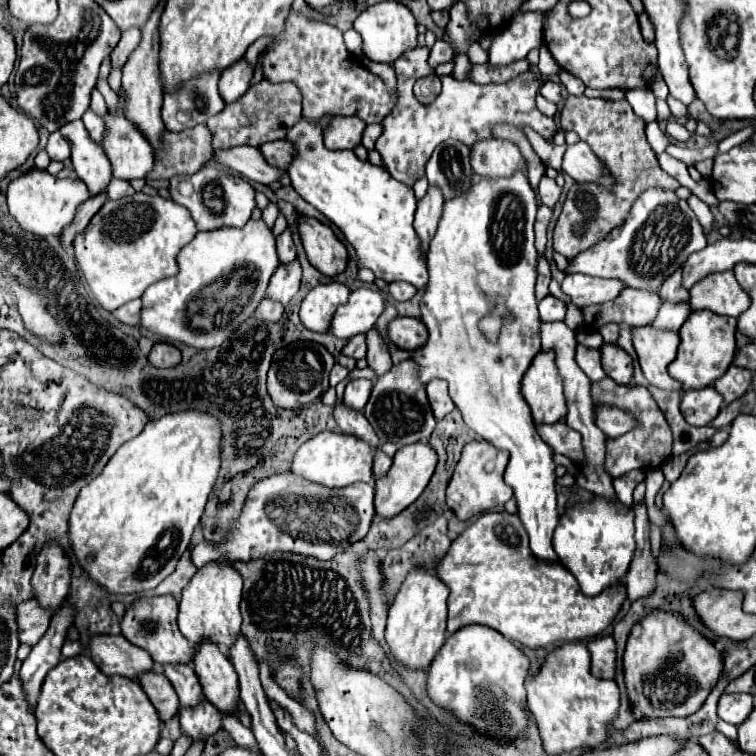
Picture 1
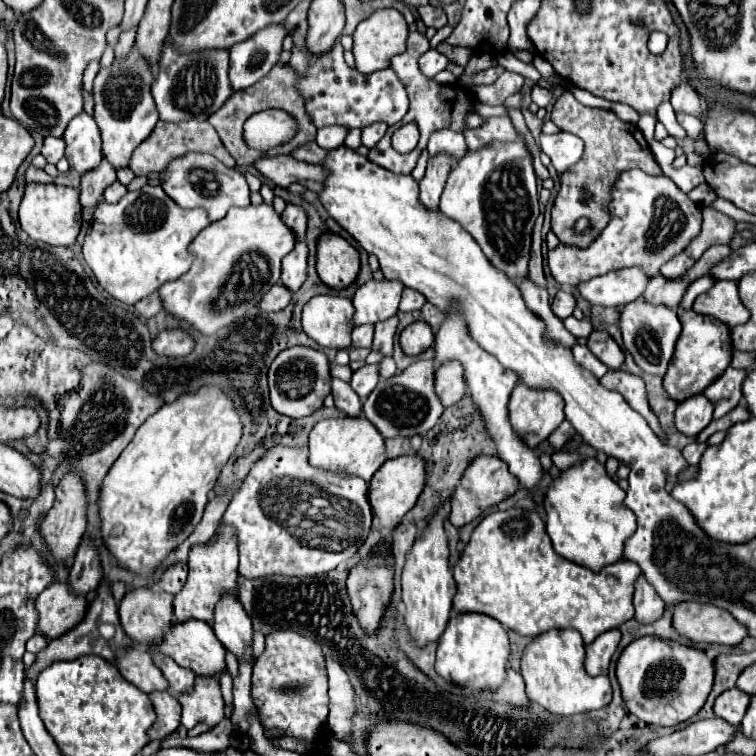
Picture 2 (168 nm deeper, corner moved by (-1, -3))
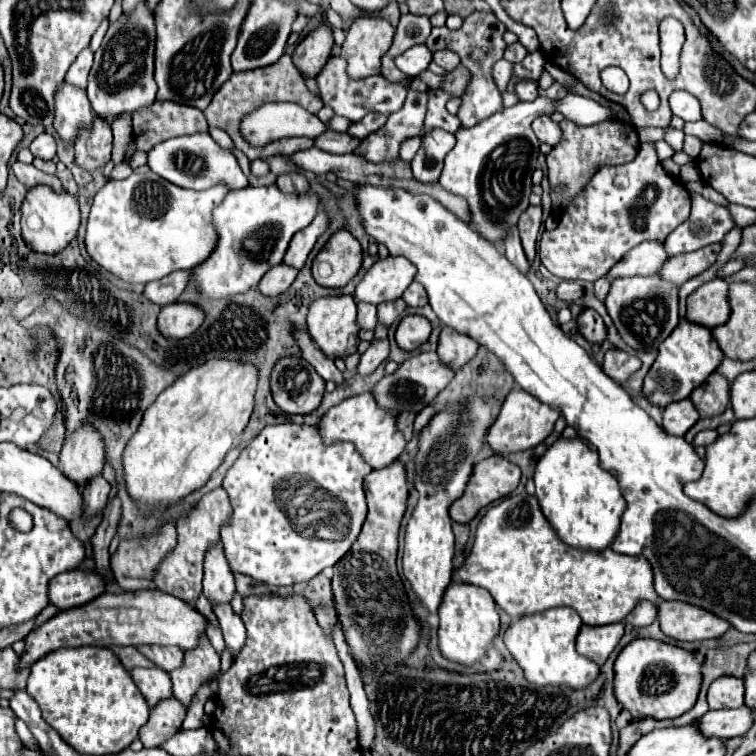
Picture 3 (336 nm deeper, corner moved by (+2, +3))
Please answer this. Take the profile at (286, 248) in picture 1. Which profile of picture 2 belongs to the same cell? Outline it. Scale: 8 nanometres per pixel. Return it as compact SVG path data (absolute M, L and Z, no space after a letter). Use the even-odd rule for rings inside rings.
M287 205L285 211L283 211L283 215L281 215L281 219L283 219L283 223L295 233L297 241L301 241L301 239L305 237L307 215L305 215L305 211L303 211L301 207L297 207L297 205Z

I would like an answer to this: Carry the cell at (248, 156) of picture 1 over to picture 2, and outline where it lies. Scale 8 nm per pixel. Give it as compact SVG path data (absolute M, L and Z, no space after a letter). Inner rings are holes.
M277 155L277 157L261 157L255 163L255 169L273 181L279 187L289 187L295 181L311 179L319 181L323 179L323 171L319 171L319 165L309 165L309 163L299 163L291 159L291 155Z

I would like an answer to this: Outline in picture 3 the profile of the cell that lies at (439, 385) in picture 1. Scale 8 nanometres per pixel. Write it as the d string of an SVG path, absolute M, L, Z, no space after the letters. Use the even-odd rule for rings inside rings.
M442 327L440 339L438 339L438 355L440 359L444 359L446 365L452 365L452 369L456 371L460 365L464 365L464 361L470 361L476 355L478 343L464 335L458 333L450 327Z

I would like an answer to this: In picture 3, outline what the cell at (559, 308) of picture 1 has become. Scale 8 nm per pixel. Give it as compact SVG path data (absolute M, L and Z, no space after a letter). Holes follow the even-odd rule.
M562 281L558 285L558 297L566 303L574 303L578 301L580 297L584 297L584 287L576 281Z

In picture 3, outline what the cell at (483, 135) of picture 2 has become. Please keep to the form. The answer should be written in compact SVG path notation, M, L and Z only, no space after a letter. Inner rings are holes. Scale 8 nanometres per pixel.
M476 11L476 13L470 13L464 19L460 29L452 31L448 27L432 27L432 33L426 39L426 47L432 53L436 53L440 49L450 49L450 51L460 55L462 65L470 71L470 83L466 85L466 91L460 97L462 105L458 109L458 119L460 119L462 127L474 127L476 123L484 121L492 113L500 111L500 107L502 107L500 91L498 91L498 87L496 87L496 83L492 79L492 67L504 55L504 49L506 49L506 43L502 39L504 31L506 31L506 27L496 19L494 13Z

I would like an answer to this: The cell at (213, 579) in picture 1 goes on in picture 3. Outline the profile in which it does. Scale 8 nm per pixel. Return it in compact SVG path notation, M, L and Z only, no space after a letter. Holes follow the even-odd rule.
M222 487L206 493L194 509L190 509L184 517L178 519L176 531L178 531L178 541L176 547L160 561L160 565L154 571L154 583L160 591L170 593L186 603L192 603L200 593L202 593L202 559L208 549L208 545L220 541L220 527L228 521L230 517L230 501L228 495Z

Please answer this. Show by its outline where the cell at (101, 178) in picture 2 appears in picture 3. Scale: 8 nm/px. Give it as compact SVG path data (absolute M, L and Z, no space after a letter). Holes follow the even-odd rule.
M94 115L90 129L80 129L76 137L76 163L82 169L94 171L104 167L112 153L112 129L106 119Z

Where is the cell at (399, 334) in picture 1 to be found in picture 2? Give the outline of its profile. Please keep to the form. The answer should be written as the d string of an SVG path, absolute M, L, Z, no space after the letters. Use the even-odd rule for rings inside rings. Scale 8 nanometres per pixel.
M415 321L401 331L399 343L405 355L419 355L433 345L433 331L425 321Z

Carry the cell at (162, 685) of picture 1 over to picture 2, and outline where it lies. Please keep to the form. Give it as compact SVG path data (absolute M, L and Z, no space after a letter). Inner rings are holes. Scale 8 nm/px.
M153 691L149 695L149 699L151 699L155 713L157 713L157 721L149 729L149 737L161 741L179 727L181 703L167 691Z

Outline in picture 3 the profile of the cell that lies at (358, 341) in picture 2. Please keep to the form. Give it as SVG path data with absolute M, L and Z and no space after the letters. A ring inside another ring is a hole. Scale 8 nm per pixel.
M360 301L358 303L358 323L362 329L374 329L376 327L376 305Z

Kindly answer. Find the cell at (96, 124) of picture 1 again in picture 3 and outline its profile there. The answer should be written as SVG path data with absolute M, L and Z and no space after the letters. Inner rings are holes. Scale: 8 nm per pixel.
M86 47L78 57L76 61L72 63L72 67L68 69L66 73L66 79L68 83L72 85L78 85L78 87L86 87L86 79L88 79L88 73L90 73L90 67L92 67L92 59L94 59L94 53L90 47Z

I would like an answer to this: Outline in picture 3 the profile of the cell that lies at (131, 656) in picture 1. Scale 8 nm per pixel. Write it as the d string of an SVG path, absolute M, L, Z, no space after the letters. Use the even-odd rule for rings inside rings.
M136 667L130 671L134 683L138 685L140 693L144 695L146 703L150 705L150 709L154 709L160 701L170 699L172 697L172 683L166 671L152 667L152 669L142 669Z

